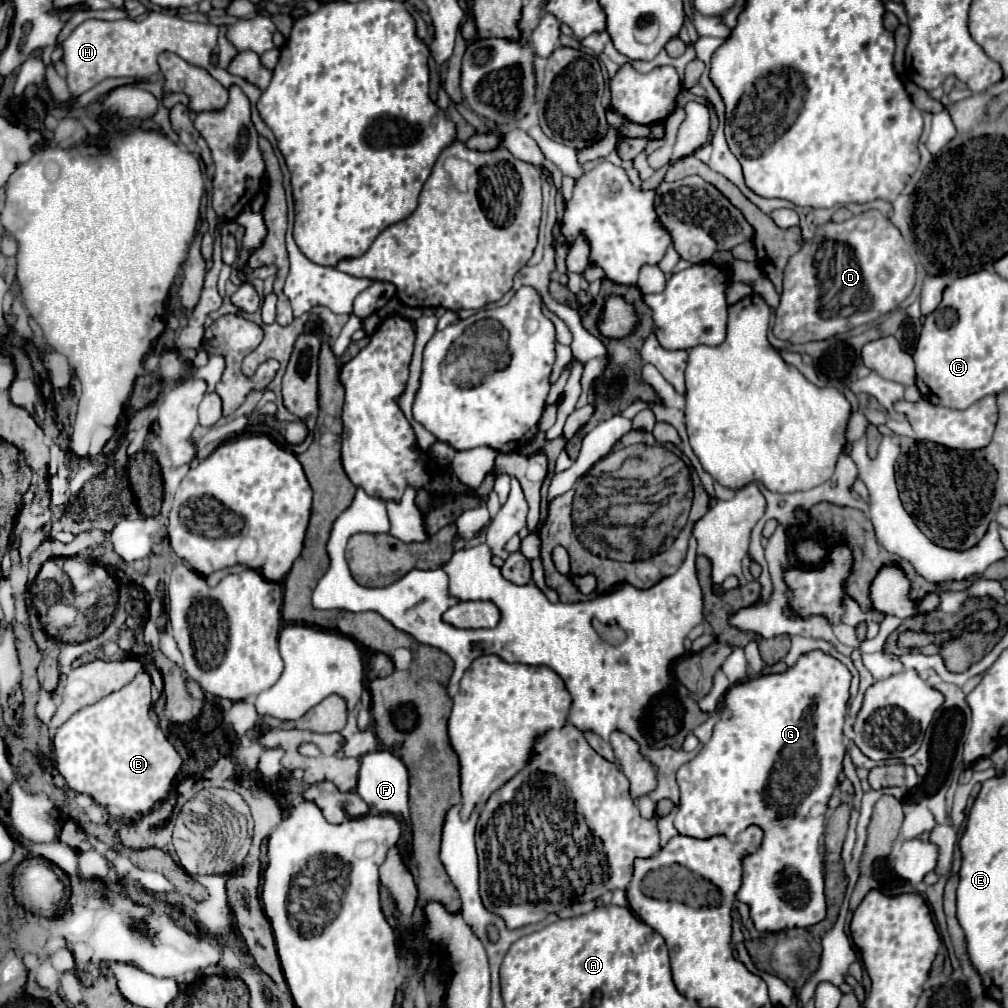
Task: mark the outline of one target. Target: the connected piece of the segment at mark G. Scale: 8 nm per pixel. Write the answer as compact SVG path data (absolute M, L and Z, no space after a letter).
M811 652L799 658L799 662L789 668L785 674L763 674L757 678L751 678L747 682L735 684L727 694L725 694L725 718L721 722L715 724L713 728L713 736L711 740L703 746L703 750L687 764L683 764L677 770L677 782L681 788L681 800L679 800L679 810L675 816L675 828L679 830L679 834L685 836L693 836L693 838L709 838L715 834L725 834L729 840L735 840L735 836L745 830L749 824L757 824L759 828L763 828L765 838L761 848L753 854L747 856L743 860L743 884L741 890L737 894L737 898L745 904L749 904L751 908L751 920L755 924L757 930L761 932L779 932L779 930L787 930L787 928L797 928L797 926L813 926L817 922L821 922L825 918L825 894L823 894L823 858L819 854L819 838L823 836L825 830L825 810L827 810L827 802L831 798L831 792L835 790L835 786L839 784L839 774L841 774L841 762L843 762L843 752L845 752L845 744L843 744L843 726L845 726L845 704L849 700L849 682L851 682L851 674L845 668L845 664L841 664L839 660L835 660L833 656L827 656L823 652Z

